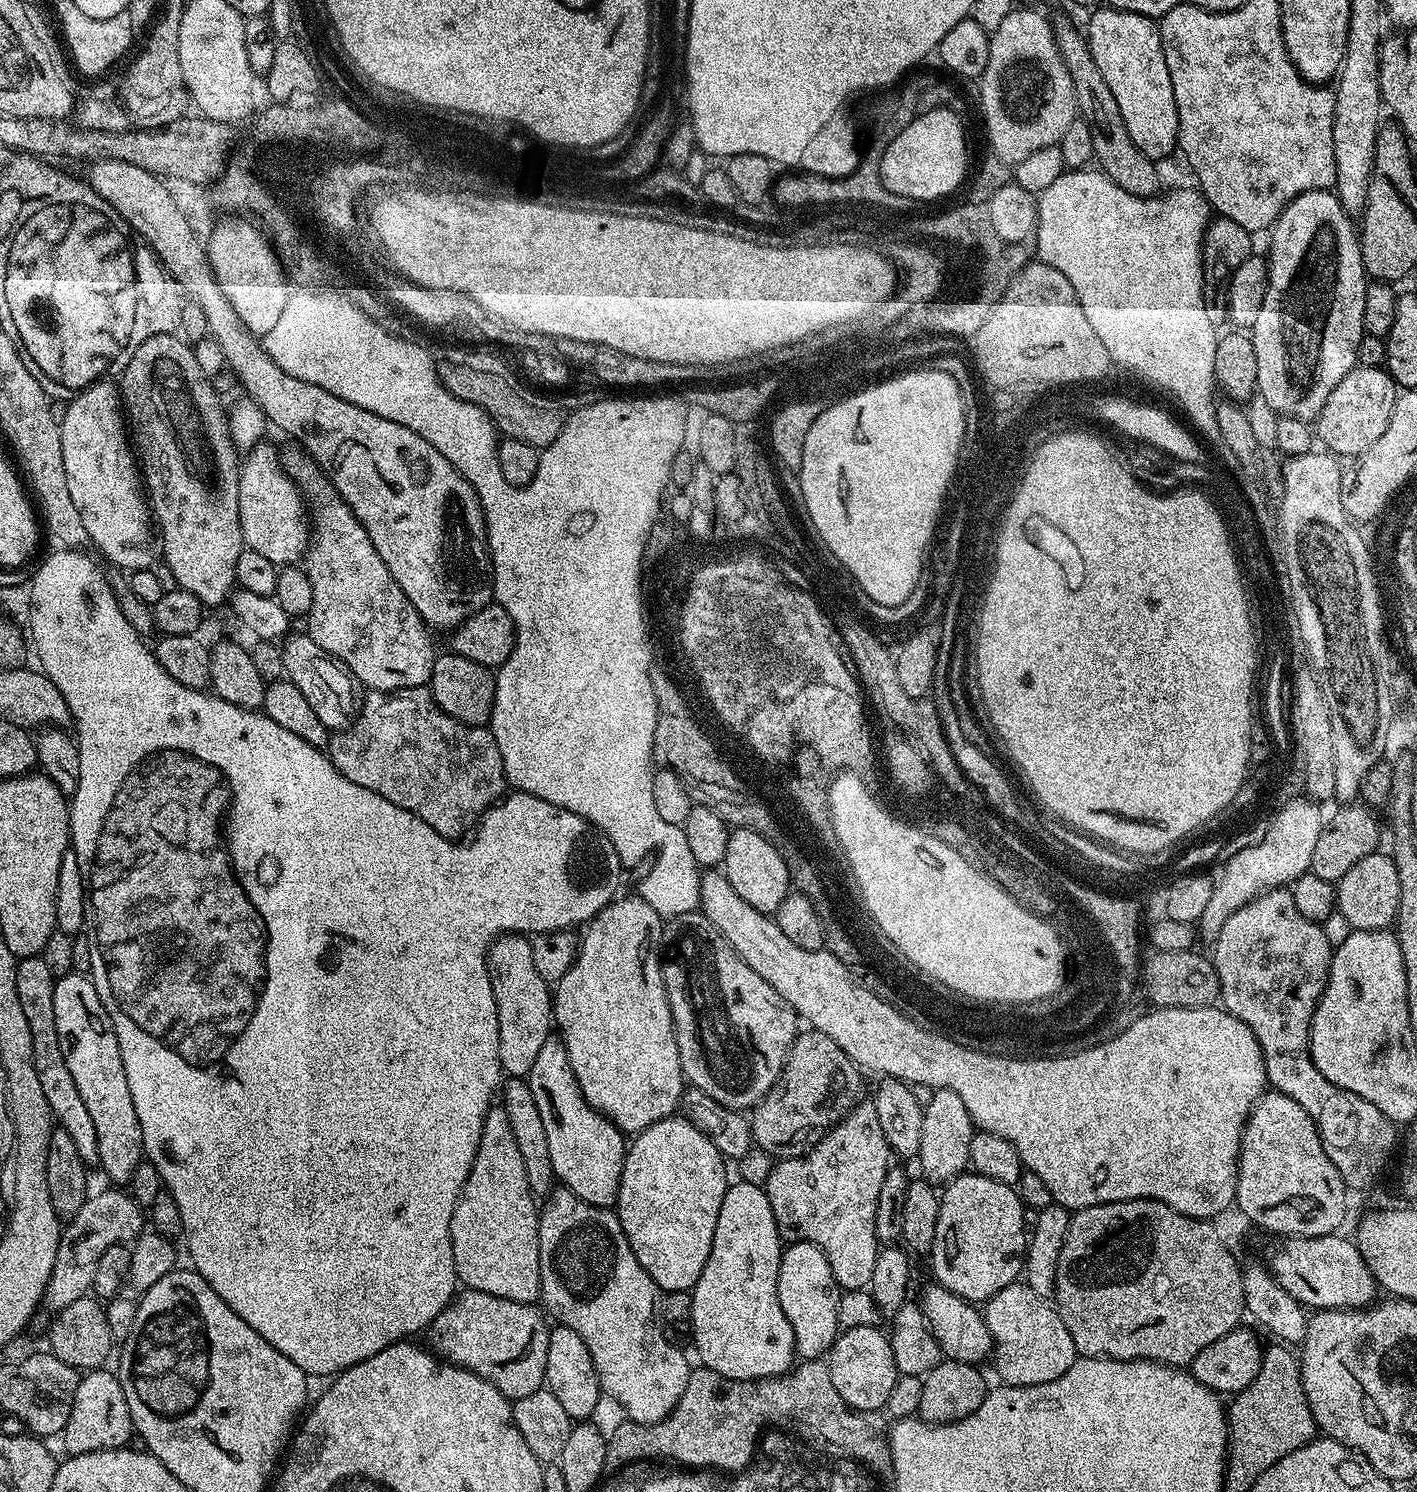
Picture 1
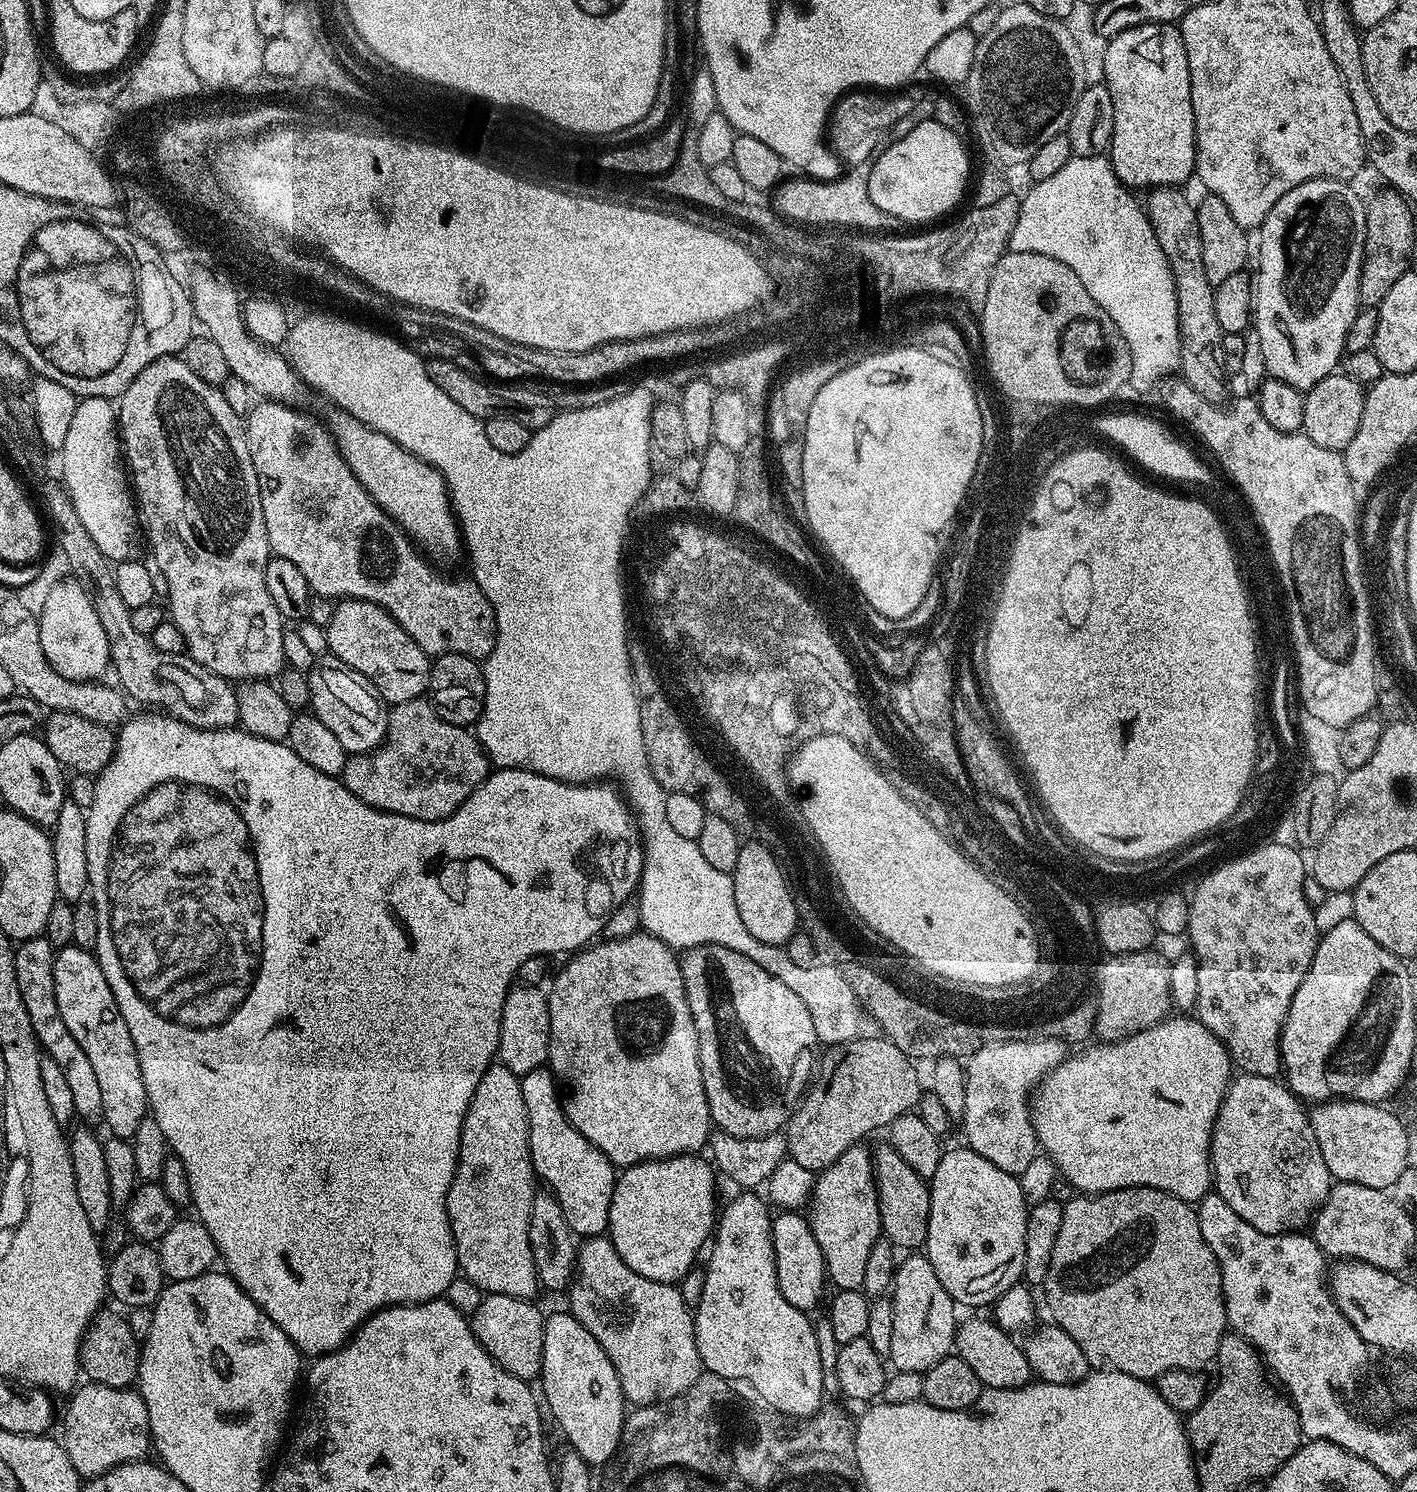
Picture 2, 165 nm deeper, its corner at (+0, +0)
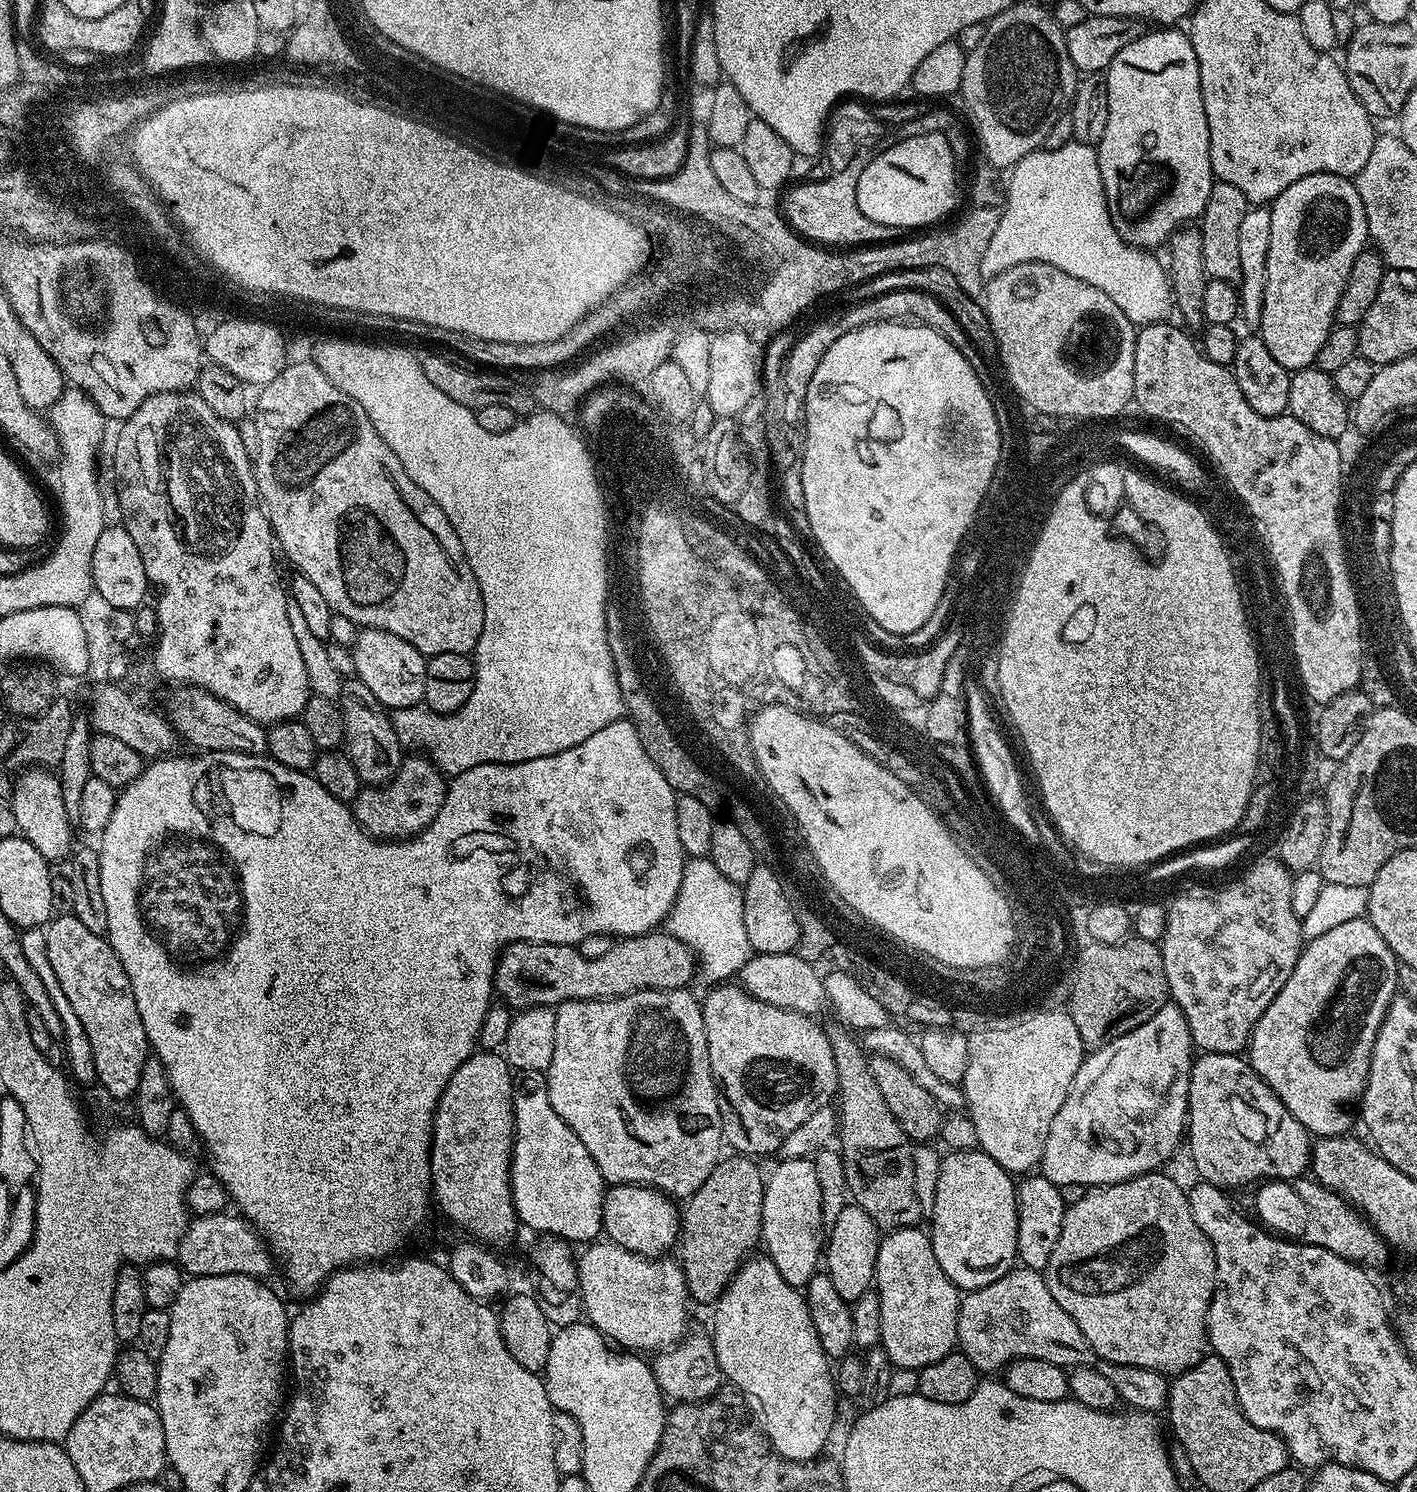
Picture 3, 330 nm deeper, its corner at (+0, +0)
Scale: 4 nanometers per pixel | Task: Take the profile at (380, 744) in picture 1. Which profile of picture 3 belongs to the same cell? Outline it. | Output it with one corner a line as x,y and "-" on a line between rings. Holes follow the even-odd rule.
412,754
402,761
398,774
389,784
361,787
350,807
352,815
369,836
375,836
379,841
411,838
434,822
445,791
445,777
436,765
423,755

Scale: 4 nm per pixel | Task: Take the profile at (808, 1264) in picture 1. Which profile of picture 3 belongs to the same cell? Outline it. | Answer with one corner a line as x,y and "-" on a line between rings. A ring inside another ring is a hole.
811,1159
780,1160
772,1176
767,1177
762,1189
760,1202
760,1235
762,1244
765,1244
766,1254
774,1262
778,1274
786,1278
793,1288
803,1289
809,1278
816,1275
818,1265
822,1260
822,1245
826,1240
826,1231
823,1224
823,1192
818,1174

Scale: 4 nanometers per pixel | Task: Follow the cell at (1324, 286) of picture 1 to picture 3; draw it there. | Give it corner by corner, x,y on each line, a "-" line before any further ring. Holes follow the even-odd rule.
1329,172
1310,174
1306,178
1294,182
1289,188
1282,190
1282,194
1278,194
1275,200
1271,201
1270,209
1270,248
1266,255
1265,298
1262,302
1258,335
1264,341
1266,350
1270,350
1270,354
1274,354
1274,358
1278,358
1278,362
1283,368
1289,370
1311,368
1315,365
1318,350
1322,350
1322,342
1326,342
1326,338
1332,333
1336,320
1336,308
1340,305
1340,295
1344,292
1350,270
1354,266
1358,254
1365,251
1366,245
1369,243
1366,210
1363,209
1362,200
1359,198
1355,183
1349,177
1335,176

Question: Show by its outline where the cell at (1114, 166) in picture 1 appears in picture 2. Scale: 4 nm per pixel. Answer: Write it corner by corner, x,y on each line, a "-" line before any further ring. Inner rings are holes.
1161,184
1145,195
1148,197
1143,197
1142,207
1172,271
1178,306
1179,375
1190,386
1194,386
1194,390
1198,390
1202,398
1220,406
1230,396
1229,373
1224,371
1222,362
1222,338
1225,333
1222,326
1218,326
1218,314
1214,314
1214,285
1206,278
1202,266
1196,205
1180,192
1183,191
1179,187

